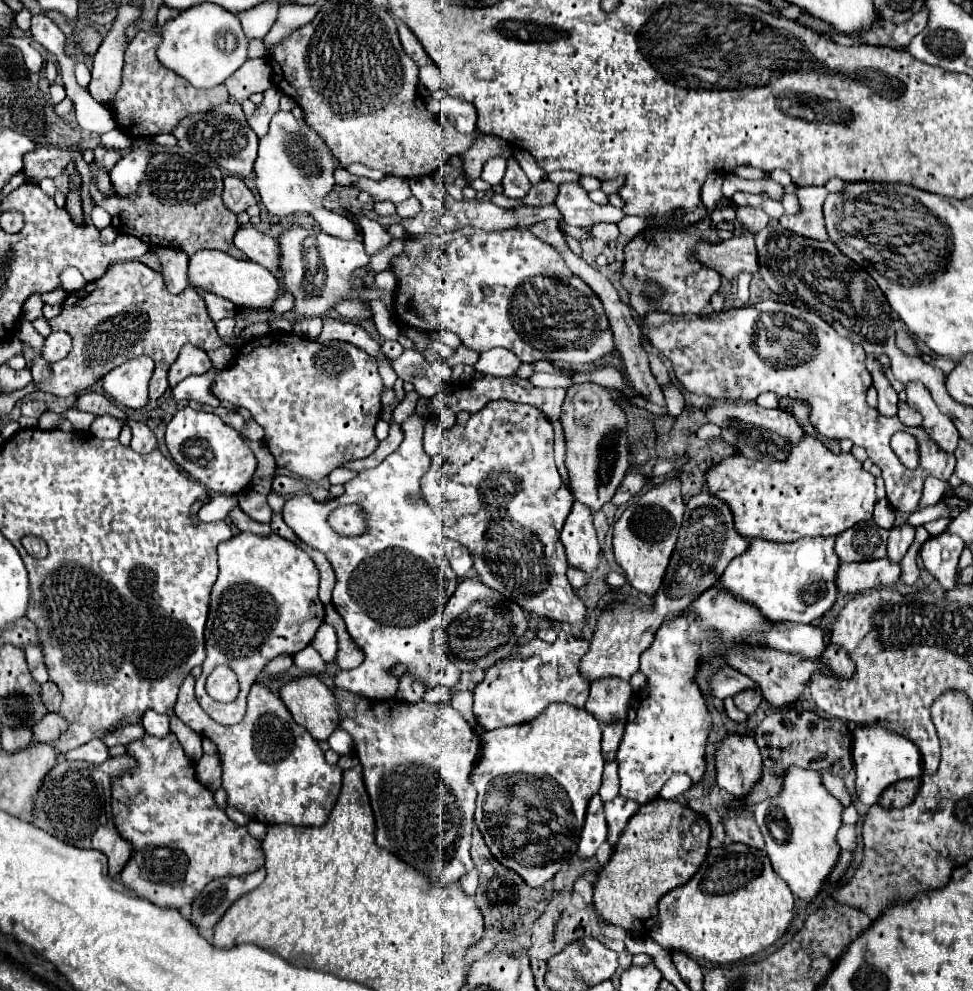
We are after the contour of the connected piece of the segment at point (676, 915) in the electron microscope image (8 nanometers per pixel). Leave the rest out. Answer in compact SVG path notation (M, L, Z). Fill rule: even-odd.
M730 843L720 849L710 849L698 873L688 883L666 893L658 903L658 909L658 923L650 931L650 937L656 943L670 951L682 951L694 959L726 965L752 957L786 935L794 919L794 895L784 879L772 871L772 863L766 853L742 843Z

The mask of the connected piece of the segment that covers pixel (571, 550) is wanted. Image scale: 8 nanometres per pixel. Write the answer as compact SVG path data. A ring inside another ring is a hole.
M574 501L570 515L566 517L562 529L562 543L566 547L568 563L582 569L588 577L598 567L600 543L594 529L594 515L590 507L580 501Z

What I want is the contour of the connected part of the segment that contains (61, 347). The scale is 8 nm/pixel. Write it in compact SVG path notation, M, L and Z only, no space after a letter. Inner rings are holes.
M54 331L48 335L48 339L42 347L42 357L48 363L56 363L70 353L70 347L72 347L72 339L64 331Z

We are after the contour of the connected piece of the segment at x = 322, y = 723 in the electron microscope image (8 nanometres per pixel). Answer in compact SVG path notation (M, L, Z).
M304 675L280 689L280 699L316 741L326 741L338 729L338 709L332 691L316 675Z

